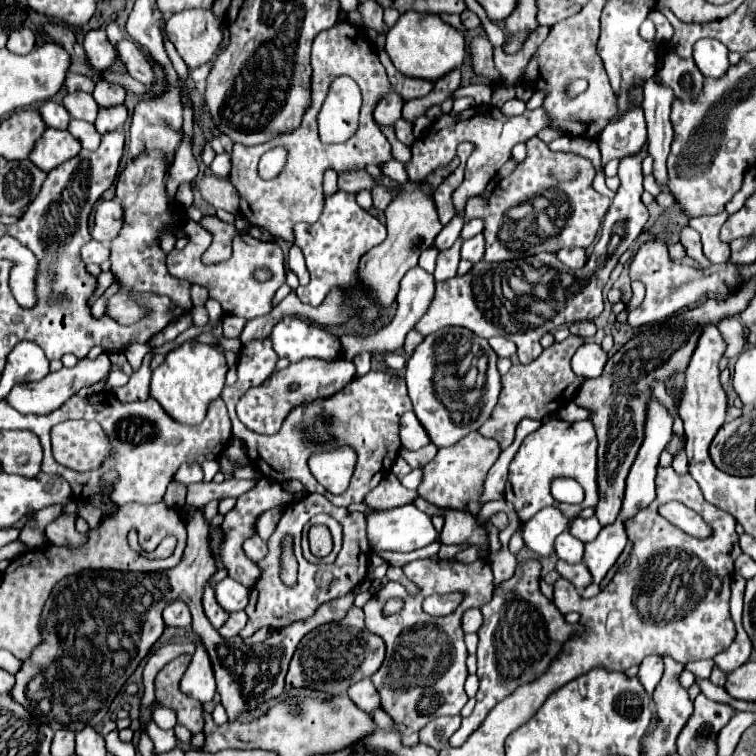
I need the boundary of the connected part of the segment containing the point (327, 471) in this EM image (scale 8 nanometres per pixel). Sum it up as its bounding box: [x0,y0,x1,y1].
[310,448,356,494]

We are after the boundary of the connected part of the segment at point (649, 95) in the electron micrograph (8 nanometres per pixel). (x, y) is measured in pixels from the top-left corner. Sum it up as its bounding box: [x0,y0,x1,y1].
[644,78,674,186]

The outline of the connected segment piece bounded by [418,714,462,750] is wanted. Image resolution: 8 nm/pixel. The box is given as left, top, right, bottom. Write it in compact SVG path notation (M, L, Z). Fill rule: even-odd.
M460 714L434 718L434 720L430 720L430 722L418 732L418 736L420 736L420 740L422 740L424 744L440 750L440 748L448 746L448 736L454 734L454 730L458 730L460 720L462 720Z

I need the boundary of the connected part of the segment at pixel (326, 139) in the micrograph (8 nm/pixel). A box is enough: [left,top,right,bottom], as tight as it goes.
[318,76,360,144]

